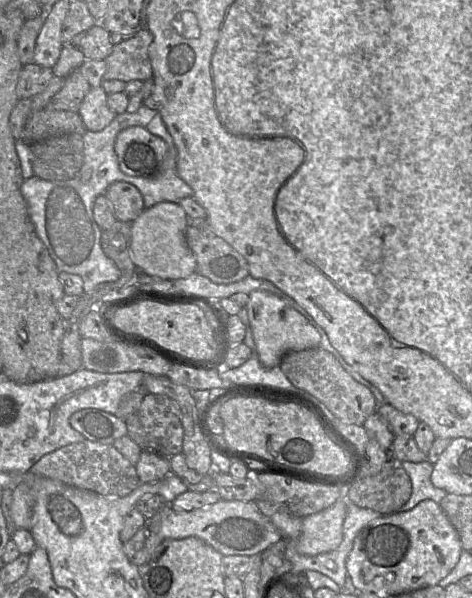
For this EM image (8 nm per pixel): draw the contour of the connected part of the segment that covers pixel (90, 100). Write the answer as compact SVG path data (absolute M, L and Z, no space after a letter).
M100 87L91 88L84 97L77 113L86 131L99 132L115 118L116 115L107 106L107 97Z

